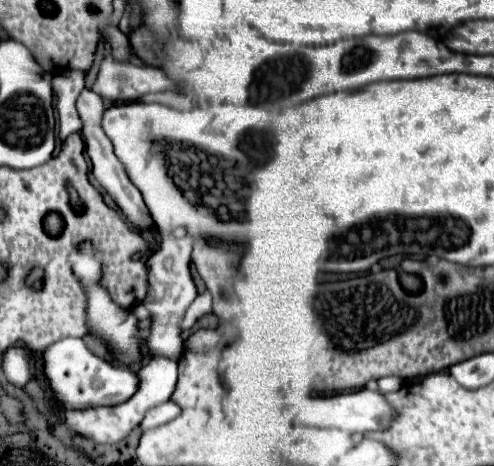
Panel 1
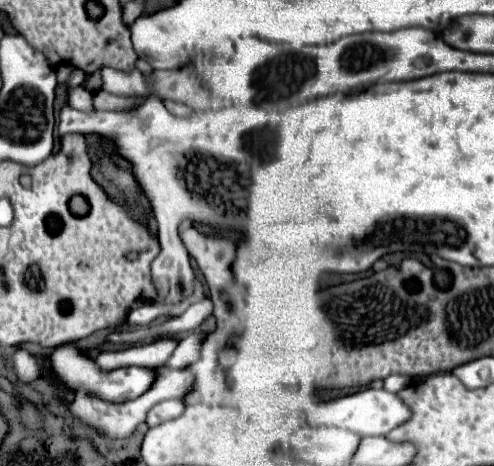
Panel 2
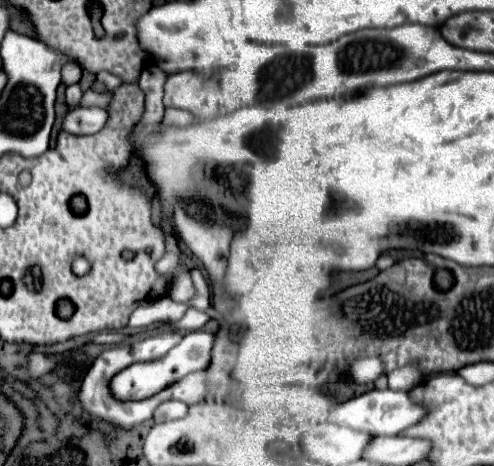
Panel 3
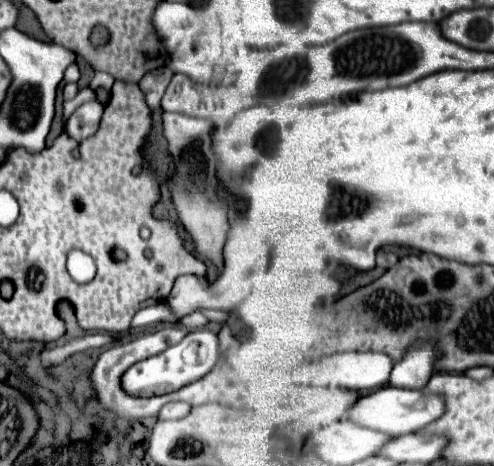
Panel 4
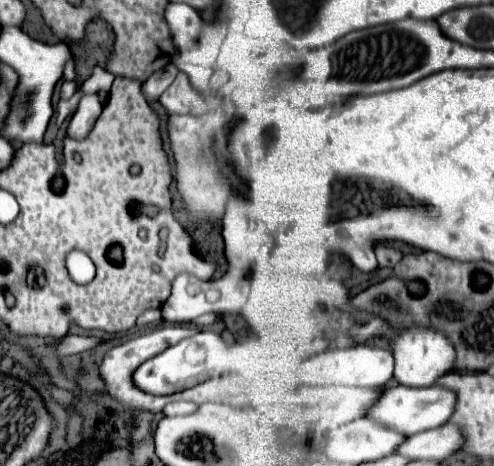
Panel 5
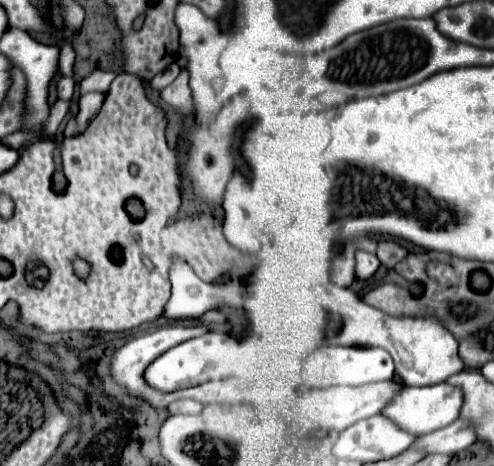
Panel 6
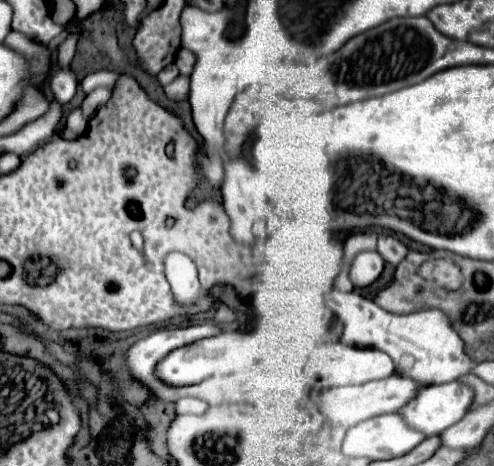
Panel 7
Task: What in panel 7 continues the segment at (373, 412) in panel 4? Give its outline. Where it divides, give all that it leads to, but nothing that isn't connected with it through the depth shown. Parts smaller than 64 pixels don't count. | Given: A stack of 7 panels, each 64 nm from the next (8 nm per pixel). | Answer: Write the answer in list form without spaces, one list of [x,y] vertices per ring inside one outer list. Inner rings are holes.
[[[462,382],[426,386],[416,402],[398,414],[426,436],[442,434],[446,428],[464,418],[474,402],[474,390]]]

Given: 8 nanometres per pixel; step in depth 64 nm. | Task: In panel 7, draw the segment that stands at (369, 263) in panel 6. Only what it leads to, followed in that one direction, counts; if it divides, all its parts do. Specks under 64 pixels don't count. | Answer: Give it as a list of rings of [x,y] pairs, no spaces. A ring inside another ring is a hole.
[[[358,254],[350,268],[350,280],[352,280],[354,288],[366,288],[380,278],[380,270],[382,270],[382,266],[378,266],[376,256]]]

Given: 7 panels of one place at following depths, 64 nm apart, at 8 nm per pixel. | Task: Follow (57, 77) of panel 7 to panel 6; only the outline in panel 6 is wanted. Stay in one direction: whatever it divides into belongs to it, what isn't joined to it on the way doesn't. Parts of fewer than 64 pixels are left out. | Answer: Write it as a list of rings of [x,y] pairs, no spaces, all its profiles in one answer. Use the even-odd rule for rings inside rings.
[[[62,76],[58,82],[56,82],[56,90],[58,90],[58,96],[60,100],[70,100],[72,94],[74,94],[74,78],[68,78],[68,76]]]

